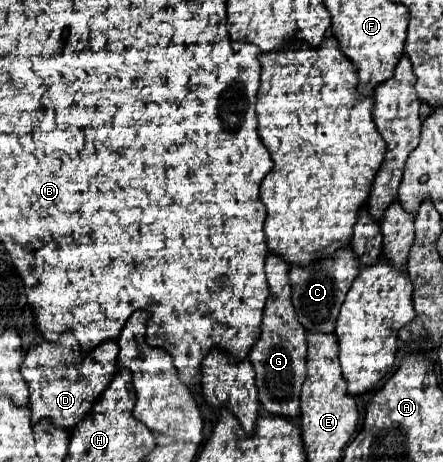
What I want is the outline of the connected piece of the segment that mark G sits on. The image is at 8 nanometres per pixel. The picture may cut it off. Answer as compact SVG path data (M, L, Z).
M270 254L266 258L266 278L270 284L270 296L264 308L262 334L248 358L256 372L256 386L262 410L272 416L286 416L294 420L300 414L300 388L306 378L306 330L296 320L286 262Z

